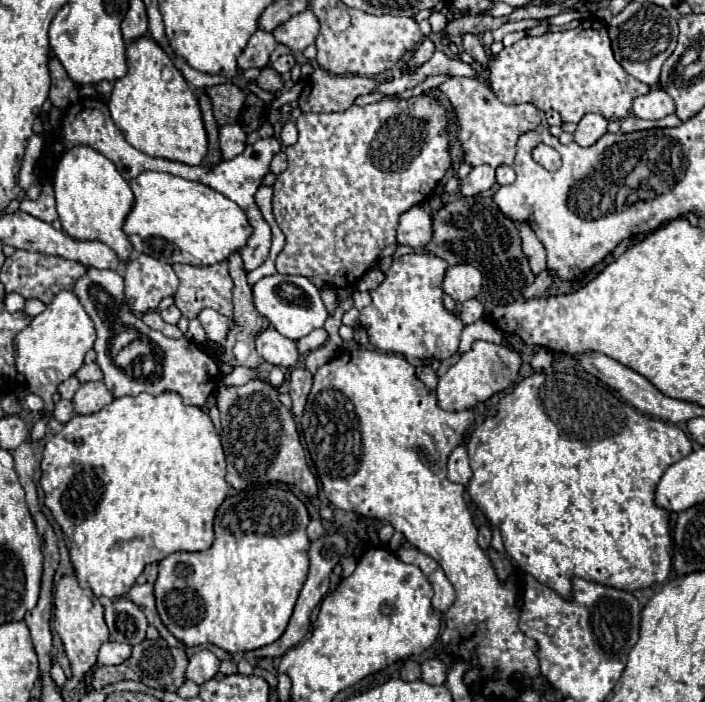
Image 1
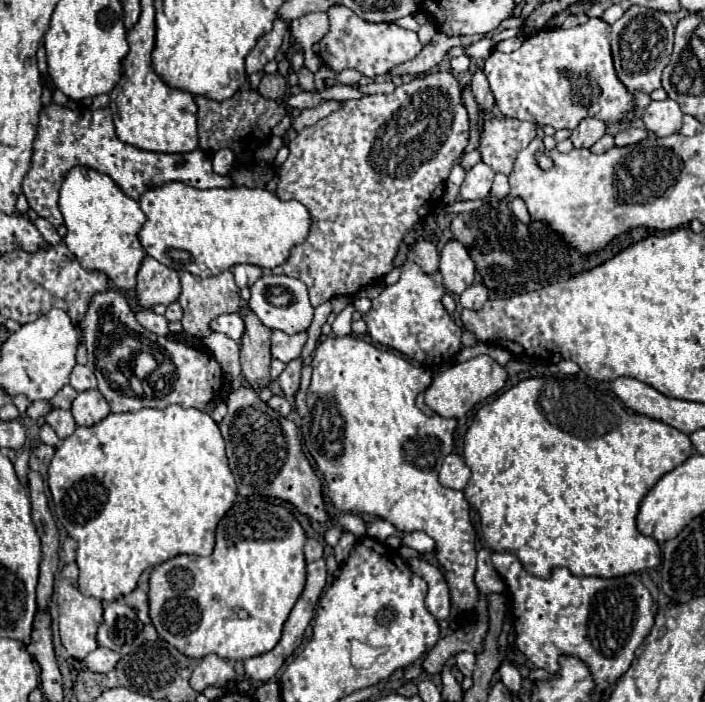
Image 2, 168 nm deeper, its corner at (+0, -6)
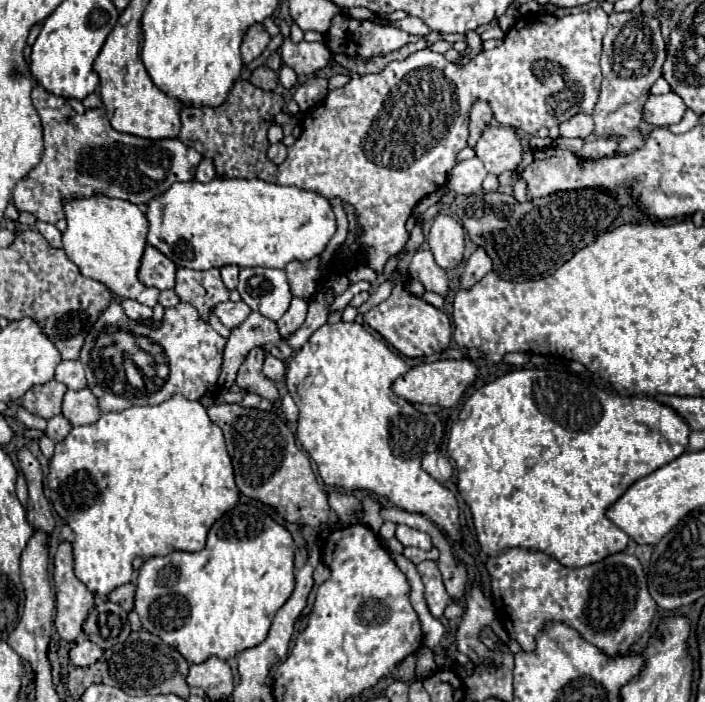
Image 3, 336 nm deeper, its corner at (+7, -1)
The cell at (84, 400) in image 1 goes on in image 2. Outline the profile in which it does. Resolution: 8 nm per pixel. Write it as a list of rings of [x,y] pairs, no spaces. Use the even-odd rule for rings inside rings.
[[[97,389],[83,391],[75,397],[71,413],[73,413],[73,419],[77,421],[77,425],[91,427],[109,415],[109,403]]]

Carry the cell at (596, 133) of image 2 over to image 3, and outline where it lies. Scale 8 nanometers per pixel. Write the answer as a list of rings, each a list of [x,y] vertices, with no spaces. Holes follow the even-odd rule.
[[[576,114],[560,124],[562,138],[588,138],[594,132],[594,120],[588,114]]]

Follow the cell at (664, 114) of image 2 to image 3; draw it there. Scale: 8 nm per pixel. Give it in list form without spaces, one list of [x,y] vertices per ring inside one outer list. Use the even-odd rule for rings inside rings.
[[[668,92],[664,96],[648,96],[642,118],[652,126],[672,126],[682,120],[684,112],[686,104],[682,102],[682,98],[674,92]]]

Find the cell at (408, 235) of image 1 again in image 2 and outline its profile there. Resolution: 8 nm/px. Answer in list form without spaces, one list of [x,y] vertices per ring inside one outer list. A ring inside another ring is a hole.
[[[419,239],[407,255],[409,261],[415,261],[427,275],[433,275],[439,269],[439,253],[431,241]]]

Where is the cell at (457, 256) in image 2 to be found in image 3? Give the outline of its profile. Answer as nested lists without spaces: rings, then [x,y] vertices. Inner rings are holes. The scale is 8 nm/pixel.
[[[438,214],[428,234],[430,250],[436,258],[436,264],[444,270],[454,270],[464,260],[464,228],[462,224],[448,216]]]

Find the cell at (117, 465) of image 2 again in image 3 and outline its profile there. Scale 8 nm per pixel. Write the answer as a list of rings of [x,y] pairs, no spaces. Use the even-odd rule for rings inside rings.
[[[176,394],[170,400],[158,404],[158,406],[132,406],[122,412],[104,412],[98,422],[88,424],[88,426],[74,426],[70,434],[56,444],[54,456],[50,460],[50,472],[48,472],[48,488],[50,488],[50,502],[56,510],[56,514],[74,530],[76,540],[74,540],[74,574],[80,582],[86,584],[86,588],[98,596],[110,594],[114,588],[130,582],[132,576],[132,560],[136,556],[150,558],[150,556],[164,556],[174,550],[188,550],[188,552],[198,552],[206,546],[206,534],[212,528],[212,524],[226,512],[230,510],[236,500],[238,500],[238,488],[234,484],[234,470],[232,462],[226,452],[224,436],[222,430],[208,418],[206,408],[200,402],[190,402],[184,396]]]

